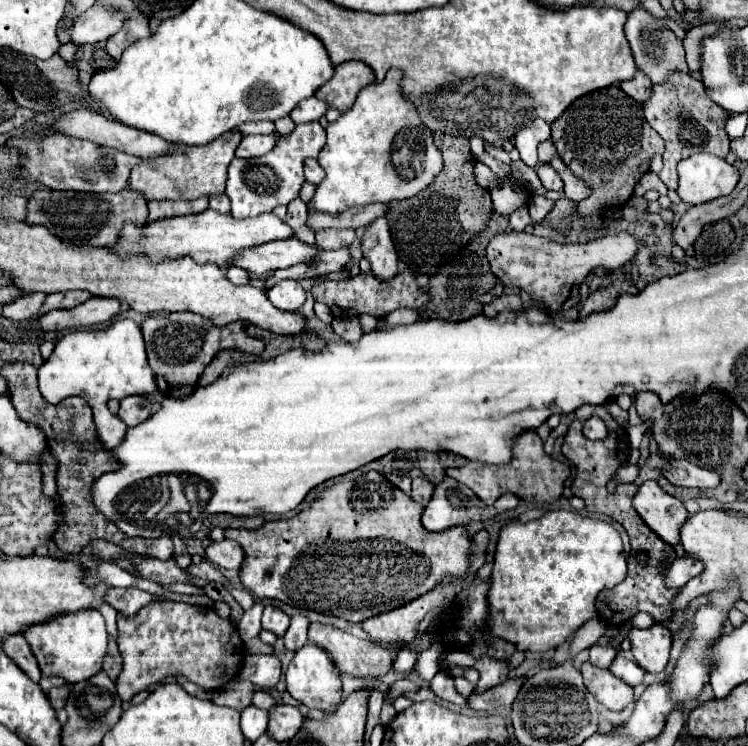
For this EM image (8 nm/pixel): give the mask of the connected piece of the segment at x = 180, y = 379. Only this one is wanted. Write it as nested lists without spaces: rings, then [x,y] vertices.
[[[190,312],[150,316],[142,322],[142,334],[146,342],[148,362],[156,376],[158,390],[170,398],[190,396],[196,390],[200,374],[220,350],[234,348],[234,350],[242,350],[248,354],[256,354],[256,356],[264,352],[264,342],[250,338],[244,332],[242,322],[234,322],[234,324],[220,328],[220,326],[214,326],[210,320],[204,320],[202,316],[196,316]]]

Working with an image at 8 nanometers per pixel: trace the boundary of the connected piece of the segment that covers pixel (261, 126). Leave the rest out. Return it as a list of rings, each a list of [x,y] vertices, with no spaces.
[[[244,122],[244,124],[238,126],[238,132],[242,136],[248,136],[248,134],[276,134],[272,122]]]

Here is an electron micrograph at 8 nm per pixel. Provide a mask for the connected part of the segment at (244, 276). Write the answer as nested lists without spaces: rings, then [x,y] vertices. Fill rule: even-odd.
[[[236,266],[228,268],[228,270],[226,270],[226,276],[228,276],[228,280],[234,282],[234,284],[246,284],[246,282],[248,282],[248,272],[244,272],[242,268],[236,268]]]

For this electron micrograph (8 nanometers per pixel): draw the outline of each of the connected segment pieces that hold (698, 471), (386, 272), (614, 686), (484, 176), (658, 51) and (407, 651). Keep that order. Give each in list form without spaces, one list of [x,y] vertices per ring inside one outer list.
[[[668,460],[662,466],[662,474],[676,486],[686,488],[716,488],[720,476],[714,470],[700,468],[688,460]]]
[[[376,218],[364,234],[362,240],[364,258],[370,262],[372,274],[386,282],[398,274],[398,256],[394,250],[394,242],[390,238],[390,228],[386,218]]]
[[[590,662],[582,664],[584,686],[610,710],[624,710],[630,702],[634,702],[632,688],[616,678],[610,670],[600,670]]]
[[[480,162],[474,165],[474,175],[478,184],[488,190],[494,188],[498,181],[498,177],[486,165]]]
[[[640,8],[628,14],[626,38],[628,38],[630,46],[632,46],[632,52],[634,52],[634,58],[636,58],[636,66],[640,70],[644,70],[654,84],[660,84],[660,80],[664,76],[668,76],[668,72],[672,72],[672,70],[686,70],[688,72],[688,66],[686,66],[686,60],[684,60],[682,42],[672,32],[668,32],[668,36],[664,36],[662,34],[664,28],[666,28],[666,24],[662,20],[650,16],[648,12],[644,12]]]
[[[410,647],[402,649],[399,651],[398,657],[392,665],[392,669],[396,672],[407,673],[412,670],[418,657],[419,653],[412,652]]]

